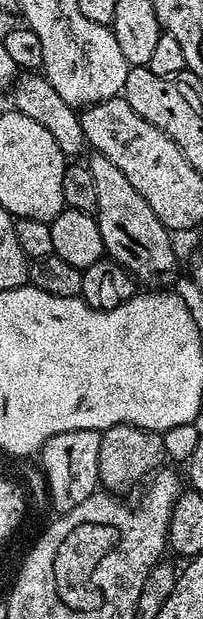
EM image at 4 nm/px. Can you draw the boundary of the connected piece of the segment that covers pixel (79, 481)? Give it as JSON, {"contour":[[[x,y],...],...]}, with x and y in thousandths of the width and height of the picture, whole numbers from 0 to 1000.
{"contour":[[[463,691],[404,695],[325,695],[266,701],[192,727],[192,754],[207,758],[217,779],[232,784],[232,806],[310,830],[365,824],[424,805],[443,805],[478,793],[483,779],[502,771],[483,759],[483,727],[493,725],[493,698]]]}

